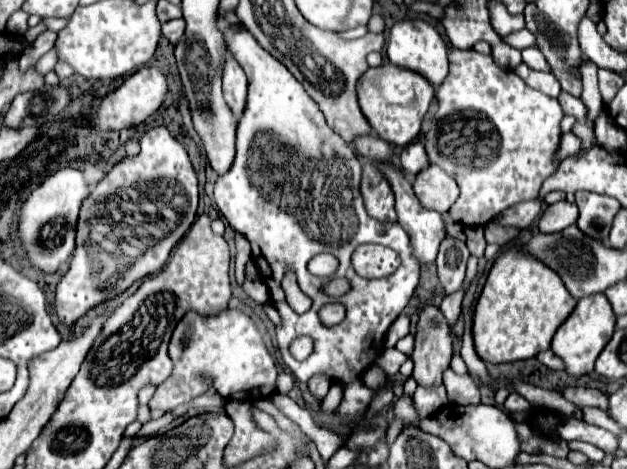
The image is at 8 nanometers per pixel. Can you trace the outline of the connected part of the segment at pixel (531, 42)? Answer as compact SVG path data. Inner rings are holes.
M530 30L514 32L514 34L506 36L506 38L504 38L504 42L508 42L510 46L514 46L514 48L518 48L518 50L524 50L524 48L530 48L530 46L538 46L536 36L534 36Z

